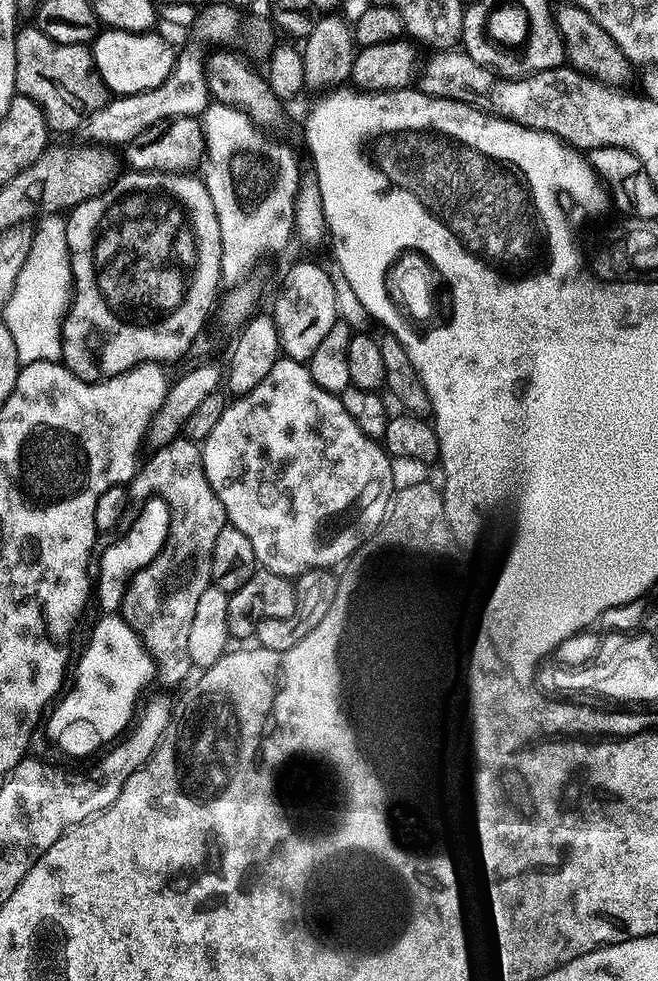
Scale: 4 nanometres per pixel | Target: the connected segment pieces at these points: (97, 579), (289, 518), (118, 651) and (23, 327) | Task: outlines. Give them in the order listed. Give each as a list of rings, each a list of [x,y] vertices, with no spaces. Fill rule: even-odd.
[[[149,495],[126,530],[99,553],[100,569],[94,572],[94,600],[100,604],[121,605],[133,572],[142,570],[161,552],[169,532],[169,506],[161,496]]]
[[[287,358],[274,362],[274,370],[270,370],[270,374],[266,374],[266,378],[262,378],[262,382],[258,382],[258,386],[254,386],[254,390],[225,403],[223,410],[220,411],[220,417],[214,422],[214,430],[210,430],[210,434],[202,441],[200,457],[204,463],[206,478],[214,490],[218,502],[222,502],[227,523],[233,528],[242,530],[242,534],[246,534],[246,538],[250,540],[250,546],[254,546],[257,565],[263,571],[289,578],[298,577],[309,568],[328,570],[333,567],[331,564],[343,565],[352,553],[380,527],[394,491],[393,461],[387,451],[373,437],[362,434],[362,430],[358,430],[354,418],[350,418],[350,414],[346,414],[346,406],[342,406],[337,393],[319,388],[301,361]]]
[[[123,615],[102,617],[93,626],[80,657],[77,660],[75,657],[70,683],[47,713],[43,725],[45,734],[68,756],[99,753],[125,735],[126,729],[133,723],[136,703],[144,687],[155,676],[156,666],[152,662],[152,655],[145,650],[140,635],[124,621]]]
[[[53,214],[43,217],[35,225],[32,252],[22,266],[22,274],[18,274],[10,302],[6,302],[2,309],[2,323],[10,330],[10,338],[14,338],[14,350],[17,351],[21,365],[47,360],[59,361],[62,357],[60,338],[73,294],[65,223],[63,215]]]

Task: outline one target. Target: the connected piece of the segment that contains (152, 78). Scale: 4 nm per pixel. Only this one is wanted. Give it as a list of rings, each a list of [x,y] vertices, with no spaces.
[[[117,28],[101,31],[91,41],[92,64],[100,76],[100,83],[109,93],[116,96],[129,96],[146,90],[154,90],[154,86],[162,86],[172,73],[177,53],[163,40],[151,32],[123,32]]]

